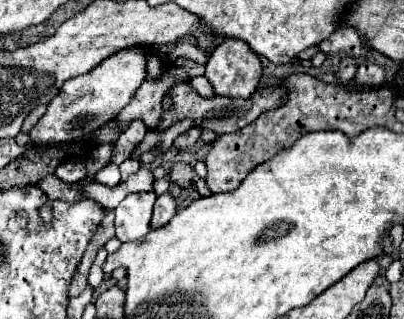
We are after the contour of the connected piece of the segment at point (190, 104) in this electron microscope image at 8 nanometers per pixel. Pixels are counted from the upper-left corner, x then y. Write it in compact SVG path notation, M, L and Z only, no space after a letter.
M178 81L176 85L172 85L166 91L166 97L170 99L170 107L164 109L164 113L162 113L162 119L160 119L158 127L156 127L158 133L164 133L168 127L172 127L178 121L192 119L194 127L200 127L202 131L208 129L208 131L212 131L216 135L224 135L224 133L232 133L232 131L242 129L244 125L254 121L260 113L264 113L266 109L272 109L272 107L280 105L282 97L284 97L284 89L278 87L278 85L260 87L250 99L228 99L228 97L218 97L218 95L202 97L192 89L192 85L188 81Z

